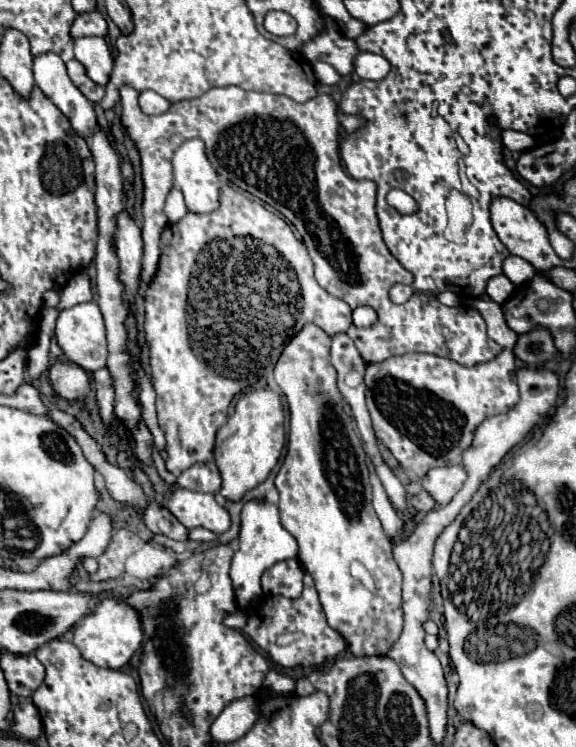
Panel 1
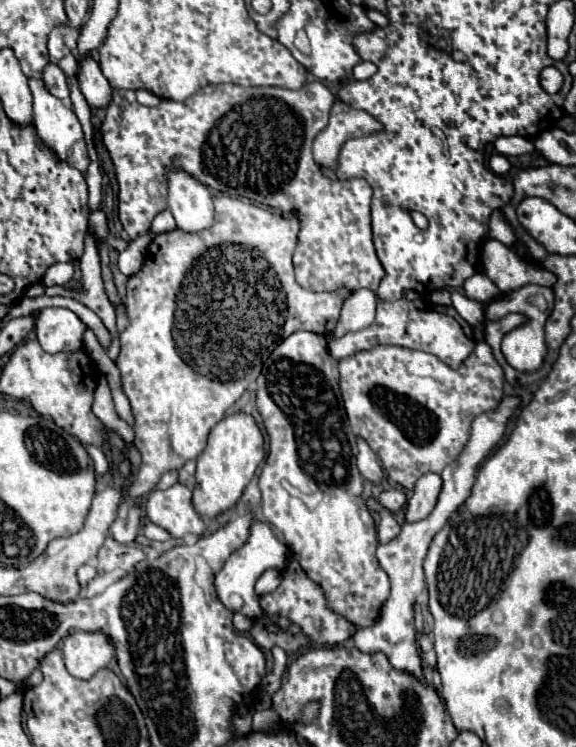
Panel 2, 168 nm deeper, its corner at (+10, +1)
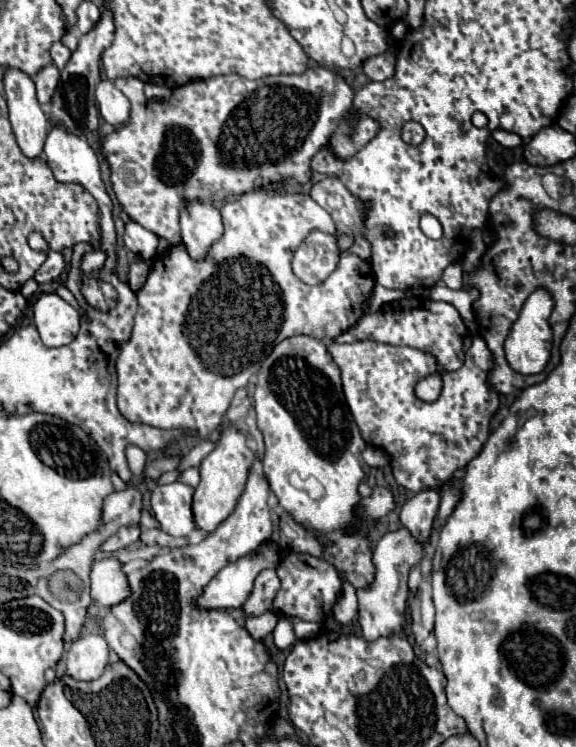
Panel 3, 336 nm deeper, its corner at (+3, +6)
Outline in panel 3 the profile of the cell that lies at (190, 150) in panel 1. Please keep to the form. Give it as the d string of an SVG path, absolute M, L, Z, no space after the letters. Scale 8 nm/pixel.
M191 202L181 212L181 238L193 260L203 260L221 236L221 214L211 202Z

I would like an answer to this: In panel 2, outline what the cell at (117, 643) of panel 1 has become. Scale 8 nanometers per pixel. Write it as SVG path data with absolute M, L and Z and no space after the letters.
M74 631L62 643L66 669L78 679L90 679L114 657L114 645L104 633Z

